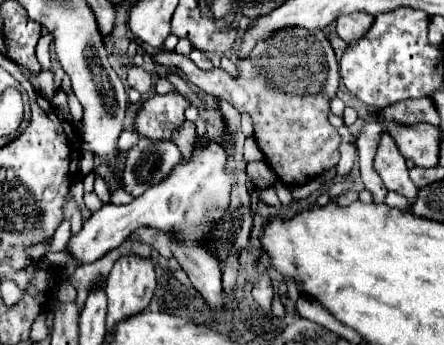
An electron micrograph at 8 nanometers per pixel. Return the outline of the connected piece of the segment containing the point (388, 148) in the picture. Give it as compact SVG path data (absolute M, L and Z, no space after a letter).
M388 132L382 134L376 158L374 158L374 170L380 174L382 182L386 184L388 190L398 192L400 196L408 198L408 206L404 210L410 212L414 200L416 200L416 192L418 188L414 186L414 182L408 178L408 168L406 168L406 160L400 154L396 142L392 136L388 136Z

